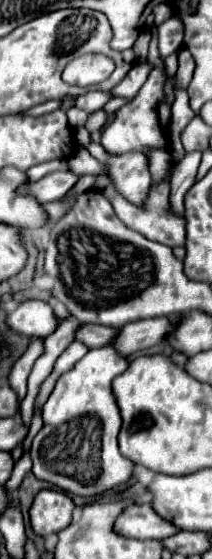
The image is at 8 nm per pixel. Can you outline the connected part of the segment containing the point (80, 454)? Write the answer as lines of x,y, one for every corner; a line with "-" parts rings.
111,347
91,349
71,371
63,373
43,405
43,429
31,445
33,475
55,485
61,491
79,497
97,497
127,483
133,475
133,463
119,453
117,435
121,415
115,403
111,381
127,369
127,359

